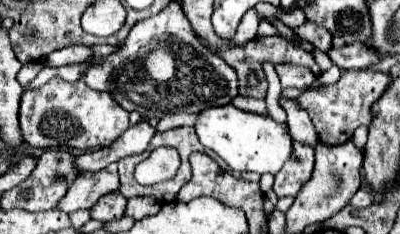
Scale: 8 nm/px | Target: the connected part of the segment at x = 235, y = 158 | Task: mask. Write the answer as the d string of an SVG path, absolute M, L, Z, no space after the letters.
M230 103L200 111L194 123L194 129L196 129L198 141L206 149L222 157L234 171L258 171L258 173L278 171L288 159L288 153L292 151L292 139L288 135L286 125L280 125L270 117L246 113L242 109L236 109Z

